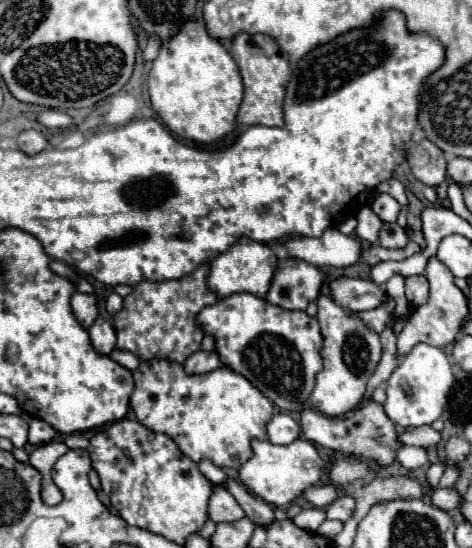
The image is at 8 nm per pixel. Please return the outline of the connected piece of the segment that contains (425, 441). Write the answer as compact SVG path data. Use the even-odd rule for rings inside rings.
M425 425L425 427L417 427L417 429L409 429L397 435L397 441L403 445L411 445L411 447L421 447L421 449L429 449L435 447L441 441L441 433L435 431L433 427Z

